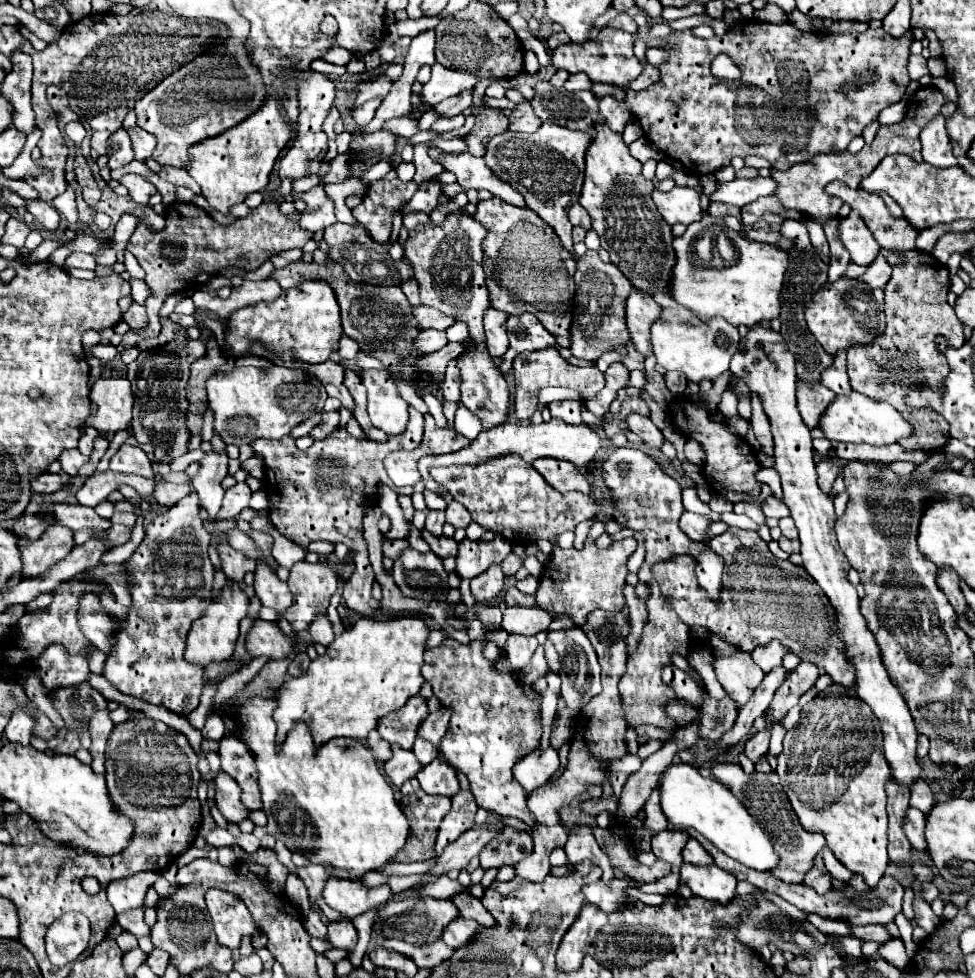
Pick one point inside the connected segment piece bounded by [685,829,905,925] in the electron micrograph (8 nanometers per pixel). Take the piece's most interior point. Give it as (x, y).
(860, 904)

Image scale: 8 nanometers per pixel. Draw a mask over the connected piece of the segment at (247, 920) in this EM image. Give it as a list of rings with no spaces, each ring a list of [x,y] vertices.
[[[209,889],[205,893],[205,901],[215,925],[217,941],[221,945],[227,945],[231,951],[237,951],[245,935],[257,933],[249,909],[233,893],[221,889]]]

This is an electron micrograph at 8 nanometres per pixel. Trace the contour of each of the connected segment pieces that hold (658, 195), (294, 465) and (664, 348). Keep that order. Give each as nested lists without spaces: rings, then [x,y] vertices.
[[[675,185],[667,193],[655,189],[651,195],[657,205],[657,211],[669,225],[675,225],[675,223],[691,225],[693,221],[699,221],[703,217],[701,205],[699,205],[699,193],[691,187]]]
[[[335,431],[323,441],[315,441],[309,449],[299,451],[295,447],[295,439],[291,435],[279,439],[279,441],[267,441],[259,439],[253,443],[253,449],[265,459],[267,467],[267,495],[269,495],[269,519],[271,523],[283,533],[287,539],[297,541],[297,545],[309,545],[311,541],[329,541],[329,543],[345,543],[353,549],[355,539],[355,565],[353,575],[345,581],[343,587],[343,601],[349,609],[361,613],[361,615],[375,615],[379,609],[379,601],[371,597],[371,583],[373,583],[373,569],[367,557],[367,545],[363,539],[363,517],[367,513],[367,507],[377,499],[373,493],[359,493],[359,439],[351,437],[347,431]]]
[[[653,293],[652,297],[663,307],[659,321],[651,327],[651,343],[653,353],[657,357],[657,365],[667,371],[681,371],[693,383],[699,383],[701,379],[713,381],[729,369],[729,361],[739,347],[739,331],[733,325],[729,325],[721,317],[701,321],[683,305],[675,303],[666,293]]]

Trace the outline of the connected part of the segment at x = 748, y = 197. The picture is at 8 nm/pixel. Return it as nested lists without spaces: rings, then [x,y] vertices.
[[[757,177],[757,179],[735,179],[729,183],[717,183],[715,193],[709,197],[711,203],[727,203],[727,205],[737,205],[745,207],[757,197],[771,195],[775,193],[775,181]]]

